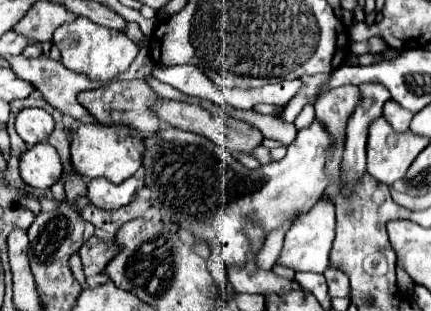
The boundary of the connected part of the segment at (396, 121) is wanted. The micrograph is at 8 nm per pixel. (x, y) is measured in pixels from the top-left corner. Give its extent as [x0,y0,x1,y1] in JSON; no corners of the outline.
[383,101,413,131]

